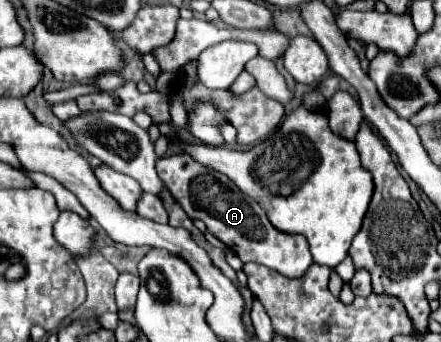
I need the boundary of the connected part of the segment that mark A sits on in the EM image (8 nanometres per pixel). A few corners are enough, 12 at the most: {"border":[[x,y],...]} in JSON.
{"border":[[187,154],[157,174],[189,218],[243,262],[287,278],[313,264],[225,174]]}

